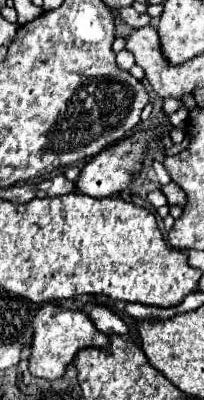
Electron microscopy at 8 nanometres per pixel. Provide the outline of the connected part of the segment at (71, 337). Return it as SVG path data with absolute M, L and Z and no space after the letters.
M44 304L34 322L32 322L32 354L30 354L30 372L36 378L56 380L62 378L66 366L74 360L74 356L90 346L108 348L110 338L100 334L96 326L90 322L88 314L82 310L62 310L56 304Z

